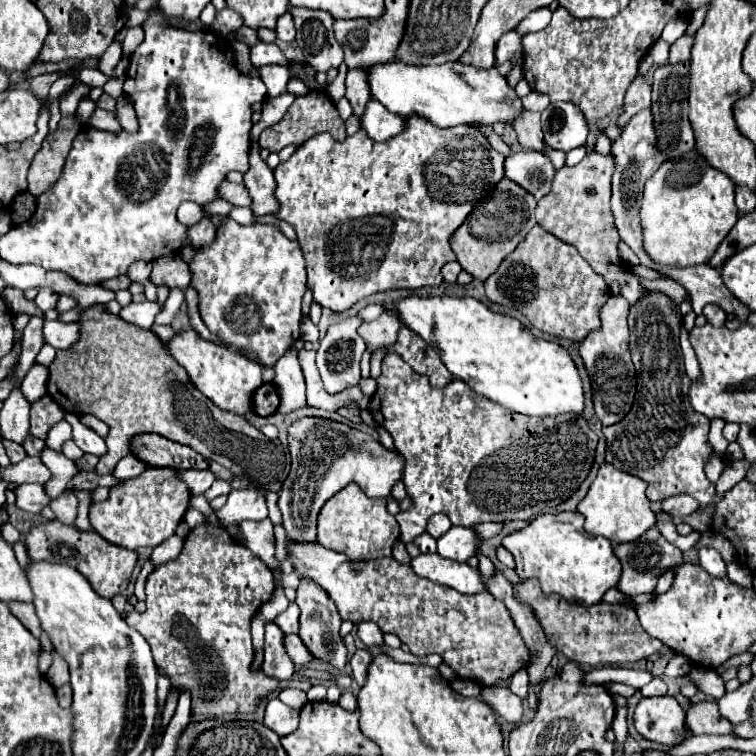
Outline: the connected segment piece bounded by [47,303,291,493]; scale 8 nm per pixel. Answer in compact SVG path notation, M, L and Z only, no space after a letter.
M101 303L81 311L77 323L81 327L77 343L71 349L57 351L49 365L47 393L67 413L91 413L109 425L111 437L105 437L107 455L99 459L95 473L111 475L117 461L129 453L129 439L133 435L159 433L189 445L205 459L229 469L235 477L251 479L253 485L279 493L291 463L287 447L281 447L281 441L277 441L275 455L275 441L267 439L265 447L265 435L241 415L213 407L189 383L187 371L169 355L167 345L151 329L125 323L125 319L109 313Z

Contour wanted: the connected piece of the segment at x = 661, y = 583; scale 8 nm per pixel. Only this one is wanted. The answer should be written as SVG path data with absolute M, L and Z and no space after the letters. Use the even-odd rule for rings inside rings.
M670 569L659 577L655 593L663 594L667 592L672 586L673 580L674 580L674 570Z

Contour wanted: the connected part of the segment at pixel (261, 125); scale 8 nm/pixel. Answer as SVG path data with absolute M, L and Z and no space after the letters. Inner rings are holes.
M283 93L283 95L279 95L279 97L265 99L263 111L261 111L261 119L259 119L259 123L255 123L253 129L251 129L251 139L253 139L253 143L259 139L259 133L261 133L263 129L275 125L275 123L285 115L287 107L289 107L293 101L295 101L295 95L291 95L291 93Z

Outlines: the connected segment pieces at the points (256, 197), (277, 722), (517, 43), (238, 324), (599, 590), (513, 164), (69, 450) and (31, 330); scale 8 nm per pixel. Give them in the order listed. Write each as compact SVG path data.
M259 145L251 147L249 153L249 171L245 173L245 187L249 189L249 195L253 199L253 213L263 215L275 215L279 211L277 197L275 197L275 177L273 171L267 167L265 161L259 157Z
M277 697L267 701L267 709L265 709L265 719L263 723L273 729L277 735L287 735L293 733L297 729L299 723L299 711L283 705Z
M509 31L505 33L499 43L497 43L497 49L495 49L495 57L497 57L497 63L503 63L503 61L509 61L517 51L521 51L521 35L517 31Z
M233 219L225 221L217 229L217 237L211 245L201 247L195 259L189 263L191 267L191 287L199 293L199 309L201 319L207 329L219 337L231 351L245 353L251 351L259 357L263 365L273 365L277 359L293 347L299 335L301 321L301 299L305 293L305 261L301 247L289 241L277 227L273 225L239 225Z
M545 513L533 519L525 529L503 539L503 547L515 557L515 571L521 579L537 579L545 595L561 595L569 603L591 607L601 603L607 589L621 577L621 561L605 537L587 535L581 513Z
M519 151L505 159L505 177L525 187L531 195L541 199L549 193L555 167L547 155L539 151Z
M72 439L63 444L62 452L68 459L73 461L81 458L84 455L84 452L75 444Z
M31 317L27 327L23 329L23 343L21 343L21 361L19 361L19 377L25 377L29 371L31 363L35 363L35 357L45 343L41 339L41 327L43 327L43 317Z

